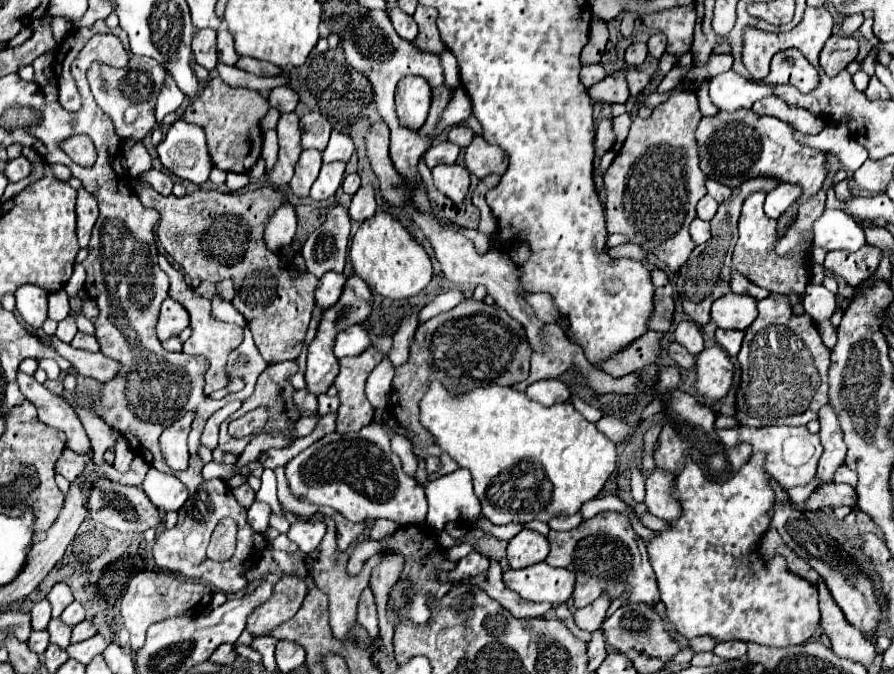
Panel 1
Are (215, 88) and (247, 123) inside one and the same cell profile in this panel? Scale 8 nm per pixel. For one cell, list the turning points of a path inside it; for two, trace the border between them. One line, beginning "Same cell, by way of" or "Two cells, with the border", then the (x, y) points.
Same cell, by way of (236, 126)

